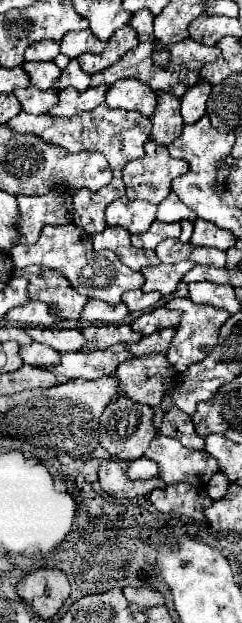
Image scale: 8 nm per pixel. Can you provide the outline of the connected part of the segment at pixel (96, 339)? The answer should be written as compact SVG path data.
M89 326L83 328L83 336L87 336L85 342L85 352L97 350L97 348L109 348L113 344L129 344L129 342L137 342L143 336L139 332L133 332L131 326Z

